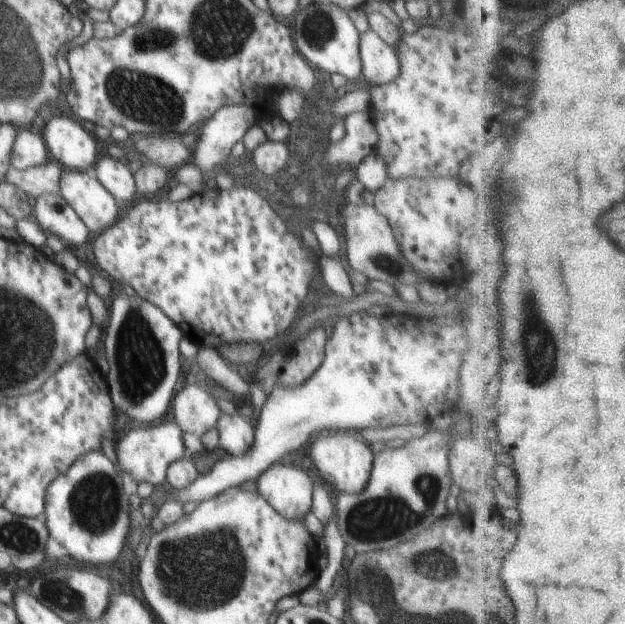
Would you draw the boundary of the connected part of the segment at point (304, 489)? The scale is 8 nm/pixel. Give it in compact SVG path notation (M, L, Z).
M276 462L255 482L257 491L287 521L303 520L312 506L313 480L308 472Z

